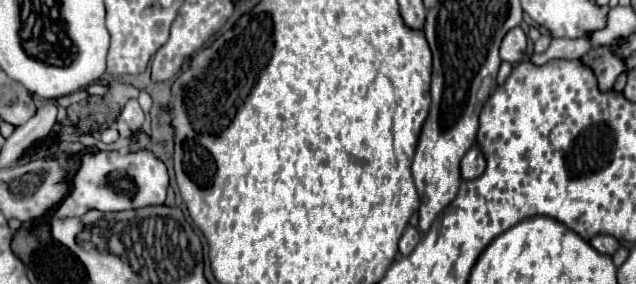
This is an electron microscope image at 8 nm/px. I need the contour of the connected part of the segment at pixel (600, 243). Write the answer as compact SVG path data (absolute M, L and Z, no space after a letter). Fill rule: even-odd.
M598 235L598 237L592 237L590 239L590 245L600 251L600 253L606 253L606 255L614 255L614 251L620 247L620 241L616 237L610 237L610 235Z

